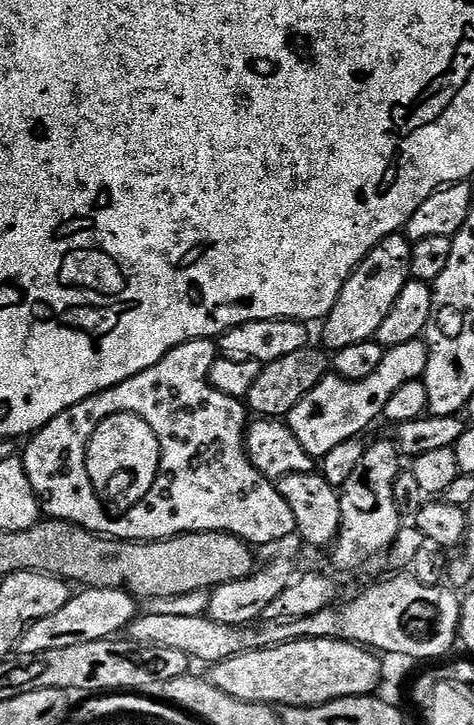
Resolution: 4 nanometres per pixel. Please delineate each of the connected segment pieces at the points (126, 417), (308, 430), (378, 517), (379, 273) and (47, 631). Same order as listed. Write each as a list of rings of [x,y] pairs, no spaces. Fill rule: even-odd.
[[[129,412],[110,415],[96,425],[87,448],[87,474],[98,497],[109,505],[129,508],[149,493],[161,464],[161,444],[150,424]]]
[[[423,339],[406,342],[406,346],[394,346],[385,351],[382,363],[370,378],[361,380],[343,380],[335,374],[329,374],[294,406],[294,410],[287,416],[288,429],[302,442],[302,450],[314,458],[322,458],[339,446],[341,442],[357,439],[372,423],[383,417],[386,402],[394,398],[398,386],[411,380],[419,380],[426,370],[428,361],[428,346]]]
[[[395,439],[376,440],[373,444],[369,443],[362,454],[362,462],[350,474],[350,478],[344,483],[343,488],[339,489],[340,509],[340,532],[336,535],[336,543],[331,545],[332,560],[344,572],[352,572],[355,568],[363,566],[367,560],[372,560],[376,555],[387,553],[389,546],[394,542],[398,530],[402,527],[402,517],[398,506],[394,502],[394,482],[402,470],[402,457],[400,449],[396,446]]]
[[[404,234],[388,236],[378,246],[374,246],[374,250],[370,250],[367,258],[345,280],[342,286],[342,294],[338,294],[338,302],[334,302],[330,314],[324,317],[322,321],[325,344],[323,344],[323,347],[325,349],[335,350],[346,346],[354,346],[354,342],[366,342],[375,337],[378,326],[382,326],[382,322],[386,319],[386,314],[390,314],[390,306],[394,306],[398,294],[402,294],[402,286],[406,286],[406,282],[410,278],[408,267],[410,266],[411,253],[412,244],[407,235]]]
[[[84,588],[77,591],[68,599],[66,606],[58,610],[58,614],[50,614],[41,620],[35,620],[27,625],[20,641],[16,643],[16,652],[19,654],[43,654],[46,650],[59,650],[65,646],[78,646],[82,642],[94,642],[95,640],[107,640],[123,633],[128,625],[138,615],[137,597],[131,596],[123,588]]]

